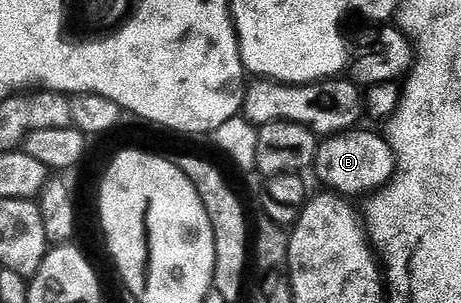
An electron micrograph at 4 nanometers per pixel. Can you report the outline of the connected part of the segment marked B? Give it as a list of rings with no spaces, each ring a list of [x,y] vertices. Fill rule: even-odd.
[[[338,132],[319,141],[316,149],[314,173],[325,184],[325,189],[345,198],[352,196],[371,197],[385,188],[396,173],[396,155],[387,139],[376,132]]]

